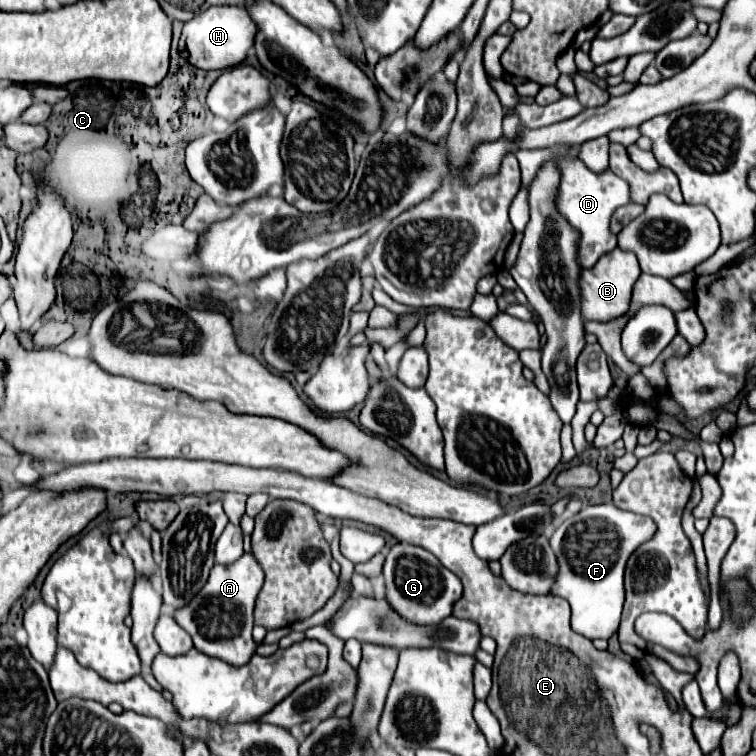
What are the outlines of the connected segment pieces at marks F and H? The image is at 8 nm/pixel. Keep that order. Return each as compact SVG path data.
M613 503L587 505L577 515L565 519L555 529L555 533L551 535L551 547L559 561L559 575L555 579L551 593L569 601L571 629L575 633L585 635L587 639L609 639L617 631L619 619L621 619L621 609L623 609L625 601L625 563L631 557L631 553L643 541L649 541L653 535L655 535L655 521L651 521L649 517L643 517L643 515L623 511L623 509L615 507Z
M209 7L185 23L179 49L183 57L199 69L229 69L245 61L247 51L253 47L255 33L255 21L251 21L249 13L241 7Z

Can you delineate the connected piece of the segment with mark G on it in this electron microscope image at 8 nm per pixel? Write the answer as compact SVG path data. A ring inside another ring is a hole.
M395 543L389 549L383 565L383 575L391 609L415 625L437 625L451 615L453 603L461 599L463 593L461 579L455 573L447 571L447 567L443 567L441 561L427 549L409 543Z

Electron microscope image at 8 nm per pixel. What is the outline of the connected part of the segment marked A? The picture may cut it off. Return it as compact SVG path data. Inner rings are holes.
M243 553L243 557L231 565L215 565L211 569L209 581L207 585L193 597L193 601L189 605L185 605L183 609L175 611L175 621L191 635L195 647L211 657L219 657L221 661L229 663L229 665L245 665L249 661L249 657L253 657L255 649L259 647L259 643L253 641L253 607L255 607L255 599L259 595L259 589L263 587L263 569L257 565L253 553Z

